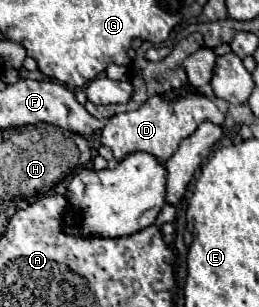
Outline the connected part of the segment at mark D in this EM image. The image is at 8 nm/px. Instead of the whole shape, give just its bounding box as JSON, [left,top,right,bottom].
[102,91,224,161]

